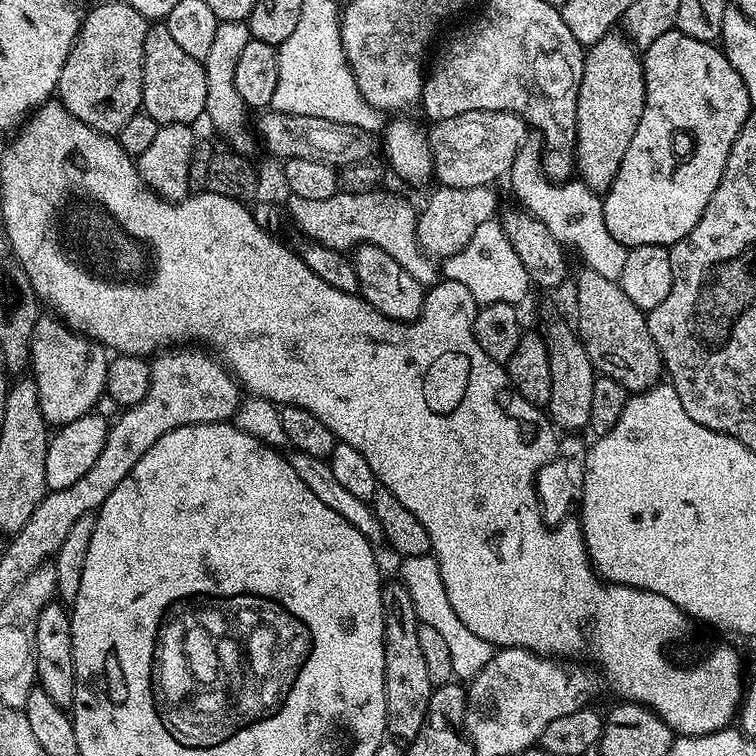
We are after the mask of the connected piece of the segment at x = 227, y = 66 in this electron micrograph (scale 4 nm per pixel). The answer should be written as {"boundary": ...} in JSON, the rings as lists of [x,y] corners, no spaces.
{"boundary":[[[222,20],[218,26],[218,31],[214,33],[214,42],[211,44],[209,52],[206,53],[206,58],[202,61],[204,73],[206,74],[206,106],[204,110],[207,119],[212,119],[213,126],[232,143],[229,145],[241,154],[251,153],[250,150],[252,148],[252,140],[254,144],[254,136],[250,131],[250,120],[248,124],[250,109],[244,104],[241,95],[238,94],[237,87],[234,86],[234,69],[238,67],[238,57],[241,56],[246,42],[250,42],[251,40],[253,40],[253,38],[245,21]]]}

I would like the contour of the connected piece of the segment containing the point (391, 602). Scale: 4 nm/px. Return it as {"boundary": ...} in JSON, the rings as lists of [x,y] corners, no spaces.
{"boundary":[[[401,582],[383,585],[382,606],[384,607],[384,693],[386,694],[386,714],[388,715],[388,732],[393,737],[411,738],[422,730],[422,722],[426,722],[426,710],[430,706],[433,684],[430,673],[422,655],[422,646],[418,642],[418,629],[421,620],[415,612],[414,601],[410,590]]]}

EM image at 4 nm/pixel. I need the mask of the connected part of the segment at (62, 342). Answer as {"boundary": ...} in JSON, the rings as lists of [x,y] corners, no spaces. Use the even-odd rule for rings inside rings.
{"boundary":[[[41,314],[32,331],[30,372],[38,386],[38,406],[42,406],[42,418],[50,426],[61,426],[91,413],[100,396],[105,395],[106,370],[109,353],[103,344],[96,343],[79,332],[73,332],[63,320],[52,314]]]}

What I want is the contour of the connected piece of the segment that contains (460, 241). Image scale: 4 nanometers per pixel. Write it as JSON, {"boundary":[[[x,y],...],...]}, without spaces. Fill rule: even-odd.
{"boundary":[[[466,186],[465,188],[437,187],[437,192],[428,200],[424,209],[419,209],[416,217],[417,241],[425,255],[443,262],[454,254],[458,254],[474,238],[474,230],[482,226],[482,222],[493,219],[496,213],[496,188],[482,186]]]}

